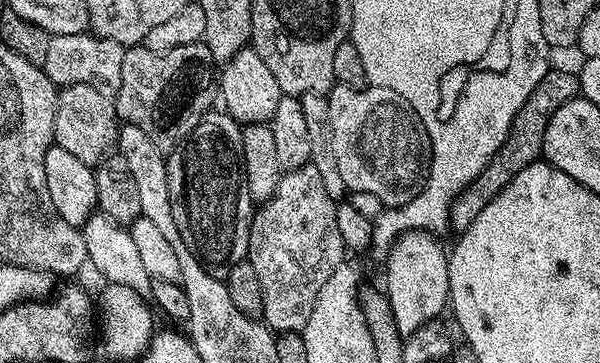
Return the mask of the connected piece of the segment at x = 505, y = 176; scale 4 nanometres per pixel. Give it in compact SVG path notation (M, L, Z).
M551 69L545 74L543 81L539 81L539 85L531 93L531 97L527 97L523 109L519 109L508 137L491 157L483 173L479 173L479 177L475 177L475 181L471 181L471 185L467 185L467 189L463 189L463 193L455 197L455 201L449 206L449 226L454 232L465 231L467 225L471 225L471 221L475 221L475 217L483 213L484 207L509 184L511 177L515 177L515 173L520 173L522 169L527 169L527 165L538 162L542 158L543 137L547 133L547 125L555 109L559 109L559 105L567 101L578 98L578 95L579 79L574 72L572 75L569 71Z

